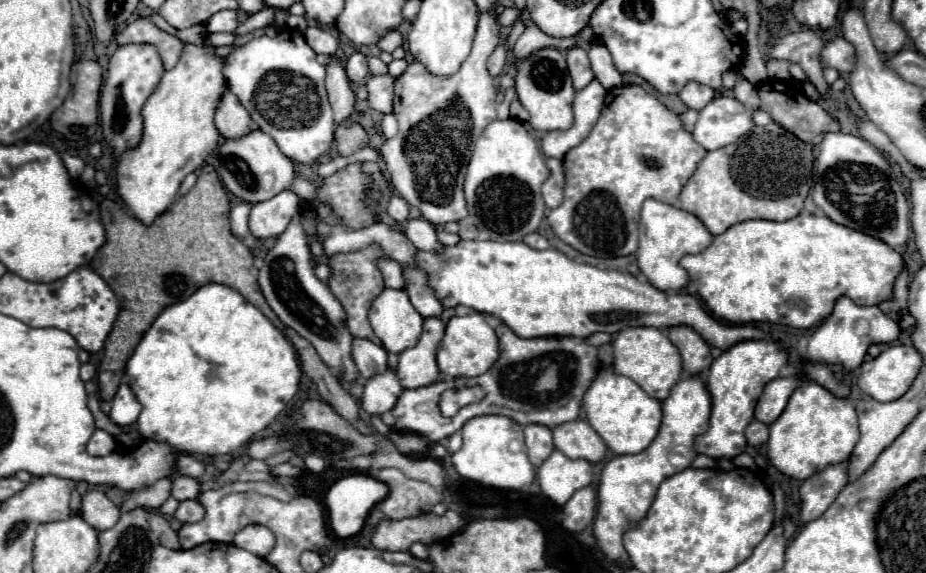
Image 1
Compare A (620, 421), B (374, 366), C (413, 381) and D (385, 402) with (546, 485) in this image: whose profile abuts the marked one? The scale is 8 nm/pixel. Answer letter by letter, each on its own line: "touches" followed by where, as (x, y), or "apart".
A: apart
B: apart
C: apart
D: apart

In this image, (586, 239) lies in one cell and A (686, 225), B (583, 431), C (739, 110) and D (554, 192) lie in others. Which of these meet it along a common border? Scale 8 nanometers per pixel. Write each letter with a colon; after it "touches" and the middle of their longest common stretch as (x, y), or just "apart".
A: touches (640, 215)
B: apart
C: touches (698, 143)
D: touches (563, 189)

